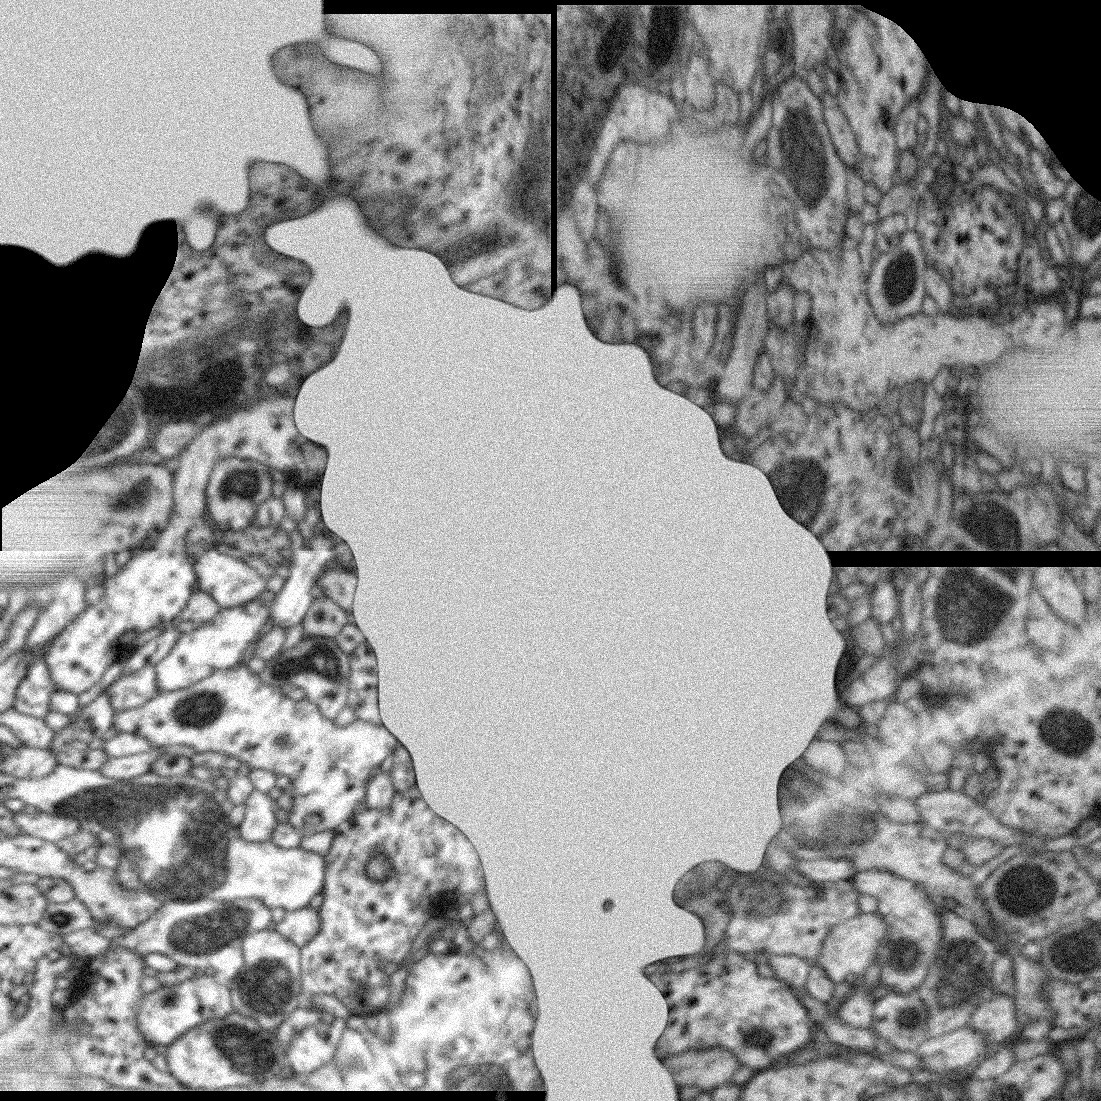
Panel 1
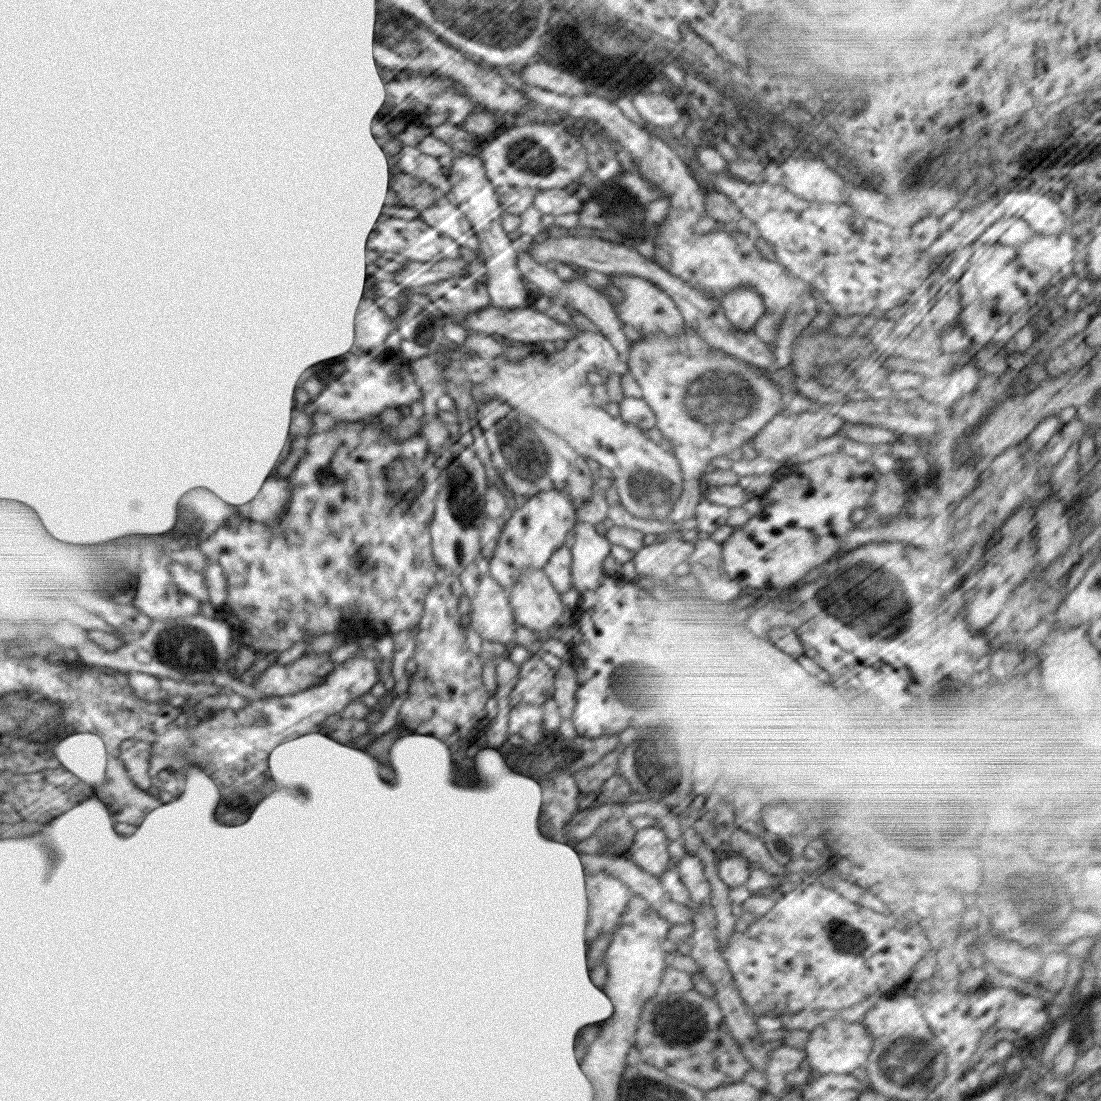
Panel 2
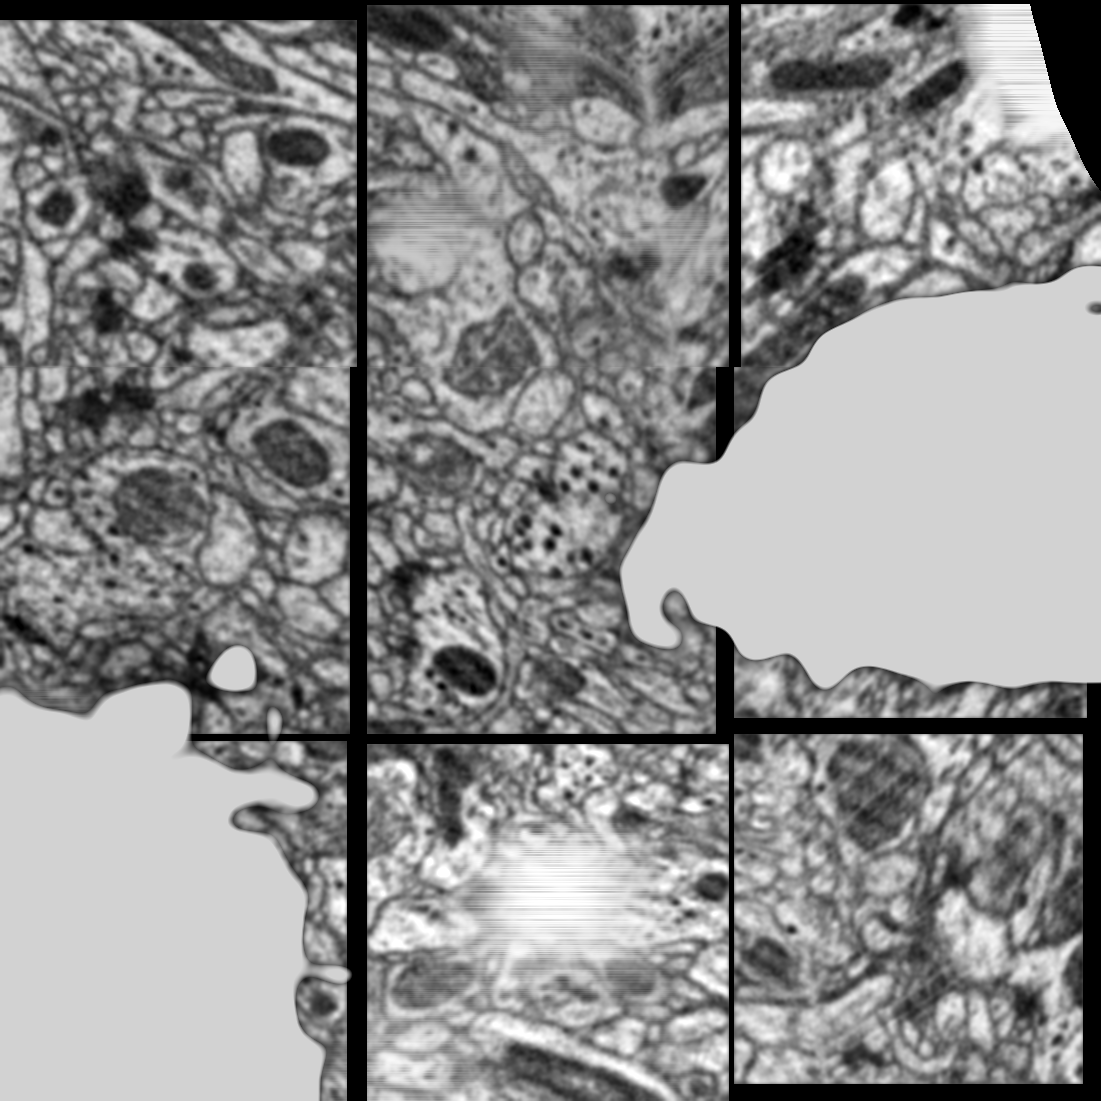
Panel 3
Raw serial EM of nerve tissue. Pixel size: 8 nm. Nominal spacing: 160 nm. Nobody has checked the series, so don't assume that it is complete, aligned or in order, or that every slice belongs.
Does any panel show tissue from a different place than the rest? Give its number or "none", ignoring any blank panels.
none

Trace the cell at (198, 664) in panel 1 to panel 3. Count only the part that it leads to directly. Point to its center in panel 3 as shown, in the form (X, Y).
(195, 263)

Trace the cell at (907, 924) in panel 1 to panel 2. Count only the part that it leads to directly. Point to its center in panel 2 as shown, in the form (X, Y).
(599, 903)

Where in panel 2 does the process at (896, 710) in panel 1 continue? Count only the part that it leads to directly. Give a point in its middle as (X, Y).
(778, 818)

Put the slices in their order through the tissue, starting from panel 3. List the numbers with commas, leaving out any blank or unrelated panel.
3, 2, 1

